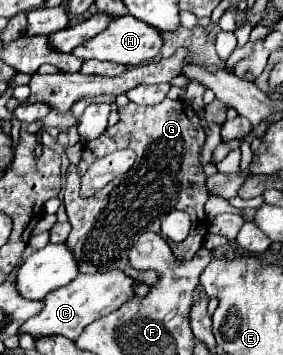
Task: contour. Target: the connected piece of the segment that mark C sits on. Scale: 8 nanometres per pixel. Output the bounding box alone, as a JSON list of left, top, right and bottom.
[20,269,134,339]

